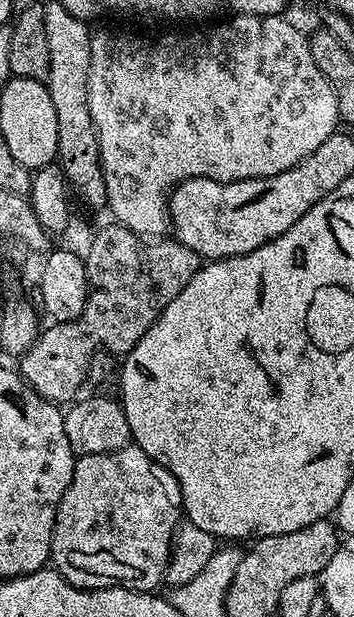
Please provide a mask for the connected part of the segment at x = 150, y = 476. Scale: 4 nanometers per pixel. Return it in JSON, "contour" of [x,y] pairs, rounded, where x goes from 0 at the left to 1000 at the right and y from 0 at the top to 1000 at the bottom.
{"contour":[[[370,721],[336,731],[308,731],[305,734],[271,734],[268,737],[226,737],[212,742],[203,780],[158,825],[158,844],[153,846],[153,862],[141,878],[141,904],[150,924],[175,932],[186,943],[203,951],[229,951],[249,958],[291,958],[299,951],[347,951],[364,958],[432,959],[435,951],[460,943],[460,932],[469,925],[472,912],[480,911],[483,882],[492,877],[494,861],[508,849],[508,830],[514,828],[514,801],[508,784],[497,773],[469,757],[455,757],[438,744],[418,741],[407,728],[384,721]]]}

